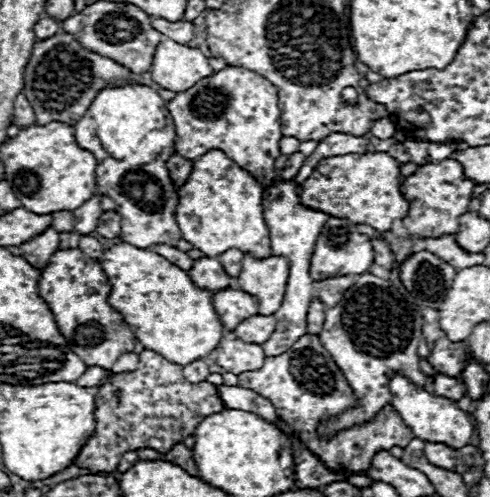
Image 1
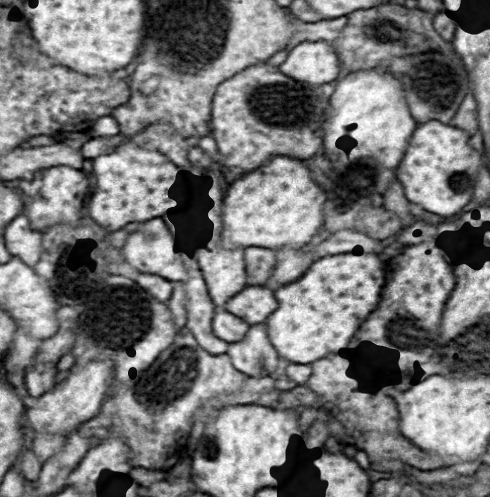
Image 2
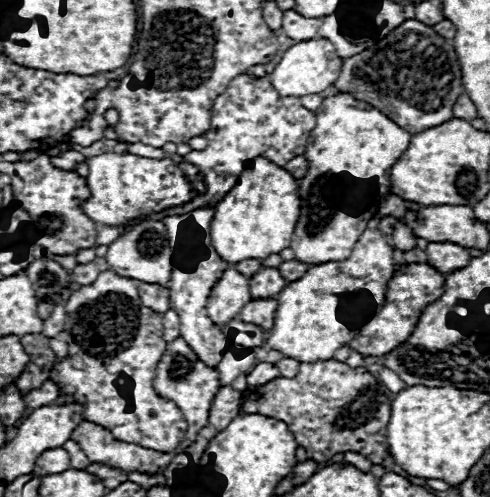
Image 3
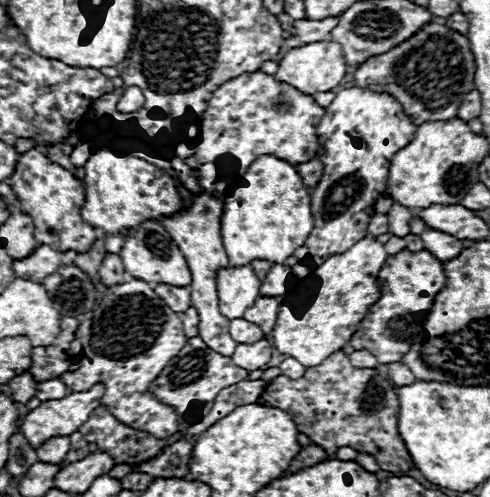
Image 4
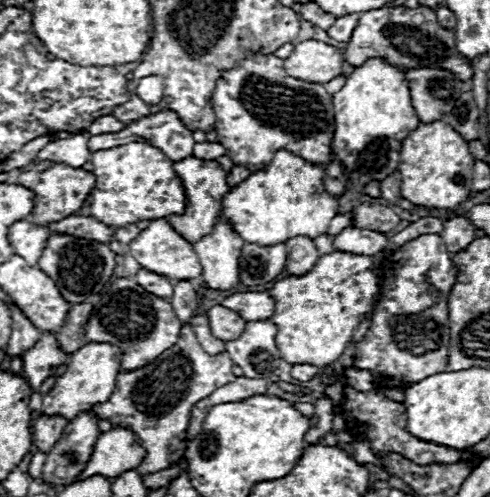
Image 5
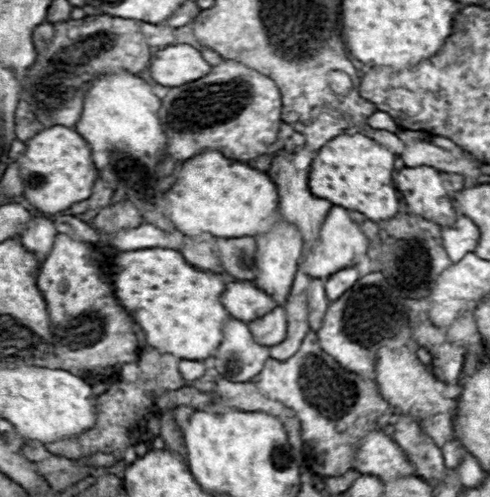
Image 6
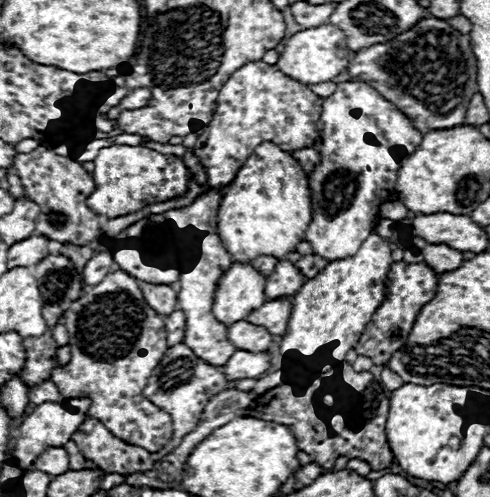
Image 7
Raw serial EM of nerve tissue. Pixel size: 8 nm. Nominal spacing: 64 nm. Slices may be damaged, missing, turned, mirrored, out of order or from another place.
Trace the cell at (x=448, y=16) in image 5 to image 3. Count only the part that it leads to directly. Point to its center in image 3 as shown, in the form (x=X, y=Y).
(x=446, y=29)

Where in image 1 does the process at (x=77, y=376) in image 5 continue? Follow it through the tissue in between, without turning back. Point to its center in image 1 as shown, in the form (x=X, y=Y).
(x=435, y=420)

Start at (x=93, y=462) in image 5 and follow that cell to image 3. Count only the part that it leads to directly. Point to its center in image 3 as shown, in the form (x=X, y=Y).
(x=63, y=494)

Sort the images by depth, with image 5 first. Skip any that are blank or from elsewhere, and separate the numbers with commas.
5, 6, 2, 1, 4, 7, 3

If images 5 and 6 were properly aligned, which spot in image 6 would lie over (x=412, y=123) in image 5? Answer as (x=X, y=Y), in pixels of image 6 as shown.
(x=80, y=127)

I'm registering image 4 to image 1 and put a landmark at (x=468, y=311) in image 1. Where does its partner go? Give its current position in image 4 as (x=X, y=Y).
(x=34, y=321)

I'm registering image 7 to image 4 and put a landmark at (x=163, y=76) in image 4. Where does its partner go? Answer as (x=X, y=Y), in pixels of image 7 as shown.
(x=172, y=72)

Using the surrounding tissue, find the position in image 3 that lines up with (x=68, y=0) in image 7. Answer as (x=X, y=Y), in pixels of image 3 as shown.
(x=73, y=3)

